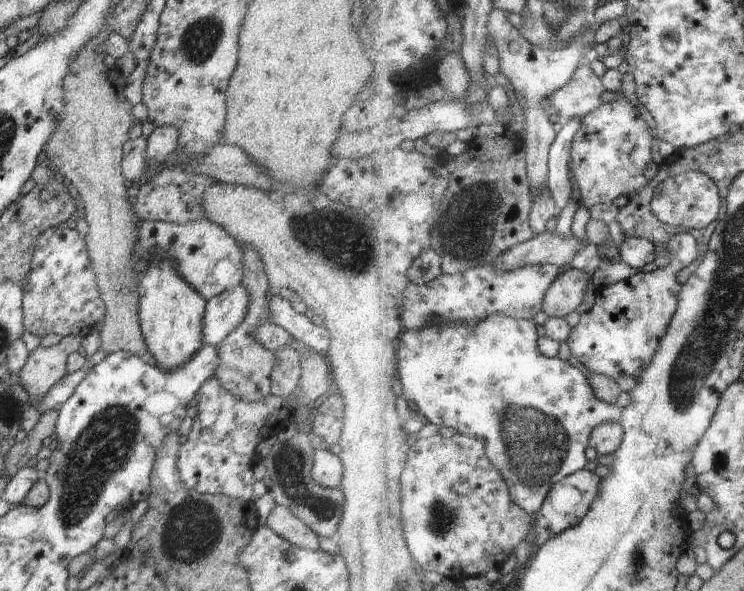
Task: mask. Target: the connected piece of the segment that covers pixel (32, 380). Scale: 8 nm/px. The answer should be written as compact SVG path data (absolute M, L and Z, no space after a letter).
M78 334L72 336L64 336L58 344L49 347L39 346L33 351L29 352L25 365L17 374L19 378L19 385L24 387L26 394L29 396L30 402L41 399L53 384L56 384L66 372L67 358L71 353L81 351L82 337Z

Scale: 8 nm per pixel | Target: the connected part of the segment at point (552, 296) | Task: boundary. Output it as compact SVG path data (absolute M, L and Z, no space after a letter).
M573 268L559 274L559 278L544 298L544 312L549 318L566 317L576 312L586 298L593 277L594 274Z

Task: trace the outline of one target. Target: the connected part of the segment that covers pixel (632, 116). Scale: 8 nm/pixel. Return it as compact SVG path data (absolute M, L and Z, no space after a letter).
M618 99L602 105L583 118L582 128L578 131L573 144L571 177L573 184L577 185L581 192L580 203L592 210L597 204L616 202L622 196L629 199L638 196L648 186L646 170L652 160L654 160L652 132L635 102L629 99Z

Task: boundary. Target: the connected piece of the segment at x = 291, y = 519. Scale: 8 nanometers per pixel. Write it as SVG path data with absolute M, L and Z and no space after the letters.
M274 505L266 519L266 525L294 546L308 550L320 549L317 534L292 514L287 506Z

